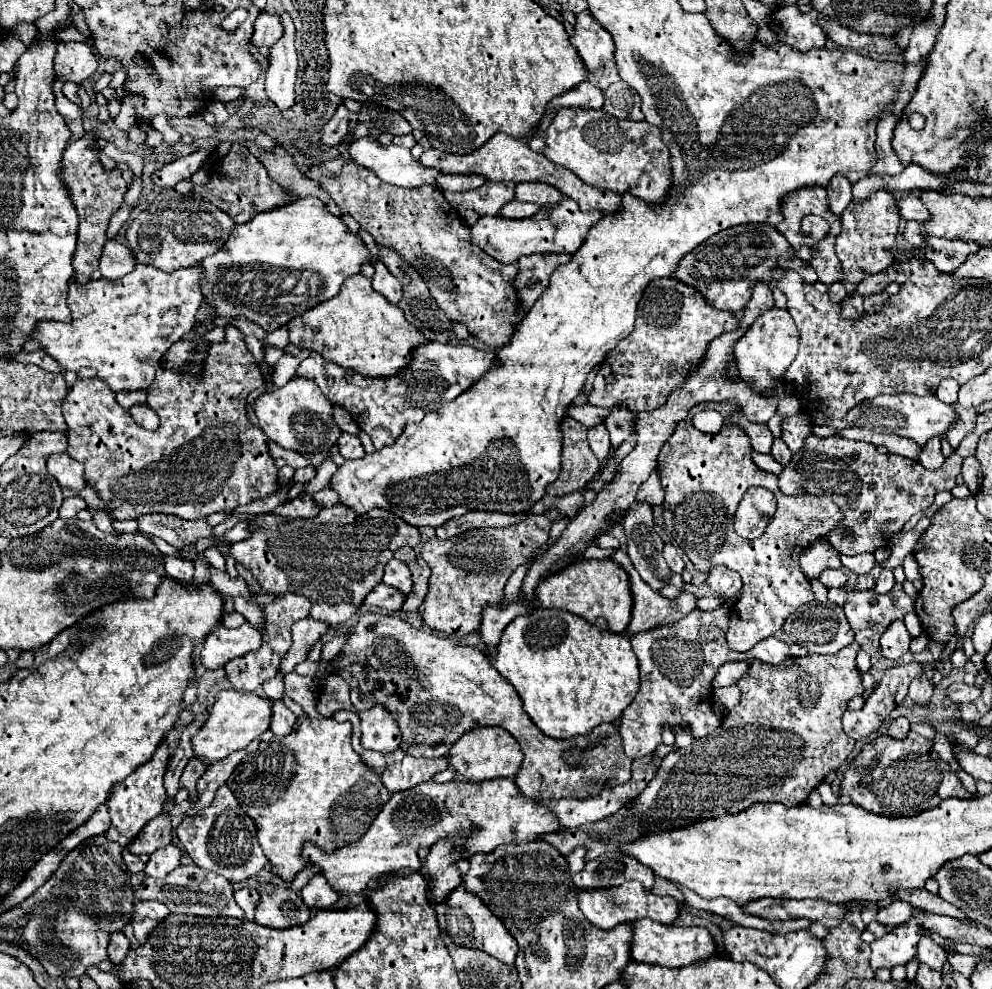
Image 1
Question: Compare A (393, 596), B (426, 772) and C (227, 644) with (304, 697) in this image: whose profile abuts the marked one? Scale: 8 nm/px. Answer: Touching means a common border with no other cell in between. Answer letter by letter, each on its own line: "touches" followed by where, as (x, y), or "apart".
A: apart
B: touches (384, 784)
C: apart

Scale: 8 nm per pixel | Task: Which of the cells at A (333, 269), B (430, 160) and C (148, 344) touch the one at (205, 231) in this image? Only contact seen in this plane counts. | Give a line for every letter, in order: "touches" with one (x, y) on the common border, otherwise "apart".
A: touches (219, 248)
B: apart
C: touches (164, 270)

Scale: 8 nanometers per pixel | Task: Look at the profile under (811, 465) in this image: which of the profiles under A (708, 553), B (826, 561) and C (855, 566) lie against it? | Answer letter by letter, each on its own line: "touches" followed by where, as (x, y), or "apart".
A: touches (814, 495)
B: touches (831, 546)
C: touches (855, 554)

